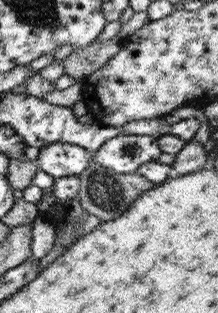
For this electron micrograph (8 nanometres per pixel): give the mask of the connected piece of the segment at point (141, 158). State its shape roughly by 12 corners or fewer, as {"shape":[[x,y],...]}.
{"shape":[[120,135],[92,153],[101,167],[128,174],[156,161],[152,136]]}

